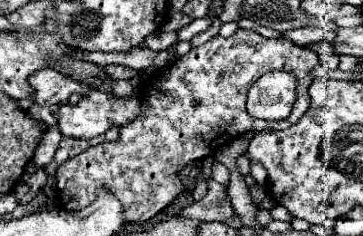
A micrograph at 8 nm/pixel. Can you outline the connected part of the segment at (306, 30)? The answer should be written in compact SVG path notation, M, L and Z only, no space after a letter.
M302 27L302 29L290 29L282 33L284 39L294 41L296 45L310 45L320 41L320 27Z

